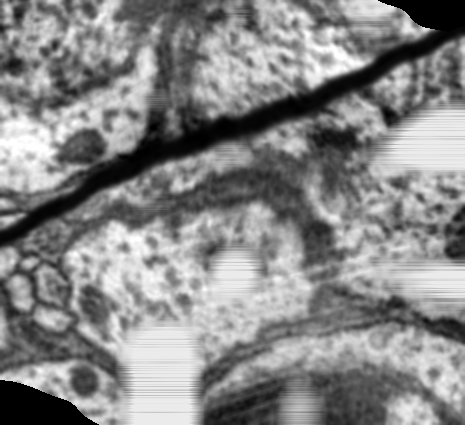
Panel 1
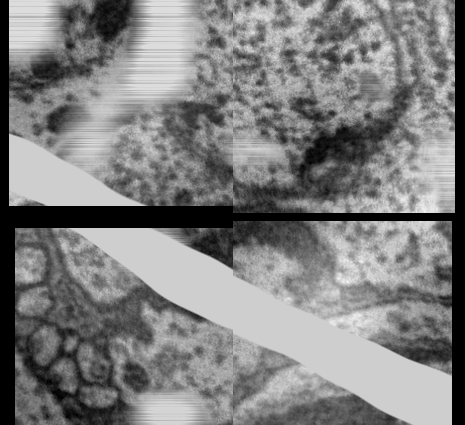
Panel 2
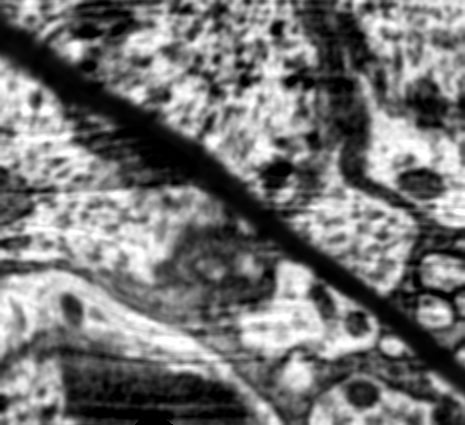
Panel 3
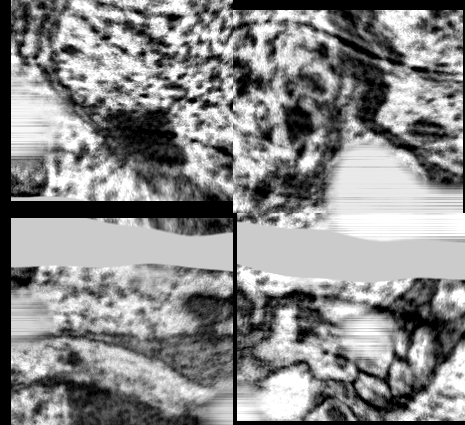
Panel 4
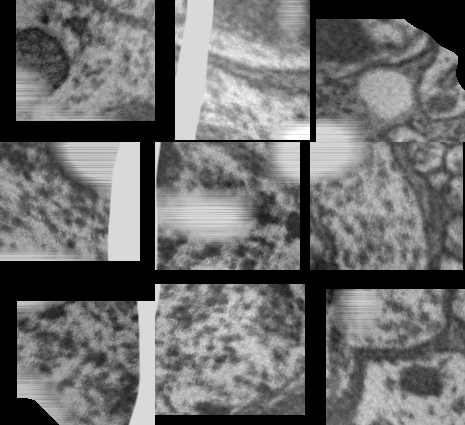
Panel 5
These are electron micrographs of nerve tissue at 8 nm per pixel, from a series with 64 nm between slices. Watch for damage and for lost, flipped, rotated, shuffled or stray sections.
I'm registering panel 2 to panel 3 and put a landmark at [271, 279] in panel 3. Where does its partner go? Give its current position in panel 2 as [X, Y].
[214, 343]

